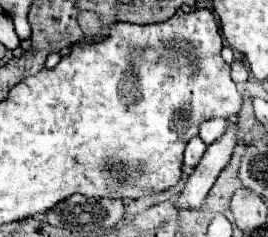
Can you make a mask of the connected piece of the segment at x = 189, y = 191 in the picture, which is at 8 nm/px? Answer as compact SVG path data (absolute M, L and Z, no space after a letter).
M233 123L231 129L227 129L227 133L221 139L217 139L213 145L207 147L203 159L195 167L193 175L187 179L183 191L177 195L179 197L175 203L177 211L199 211L203 207L215 179L229 163L235 143L237 143L237 123Z

